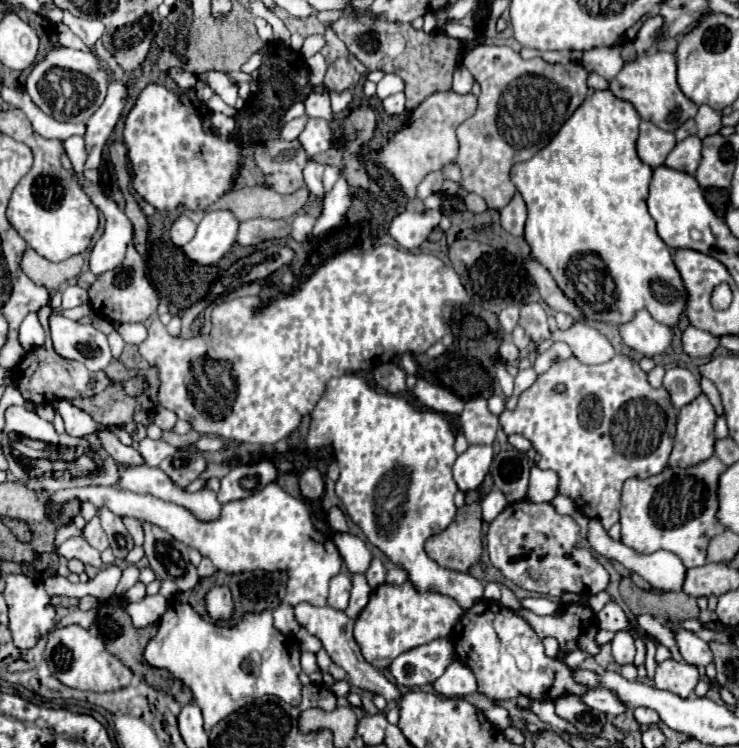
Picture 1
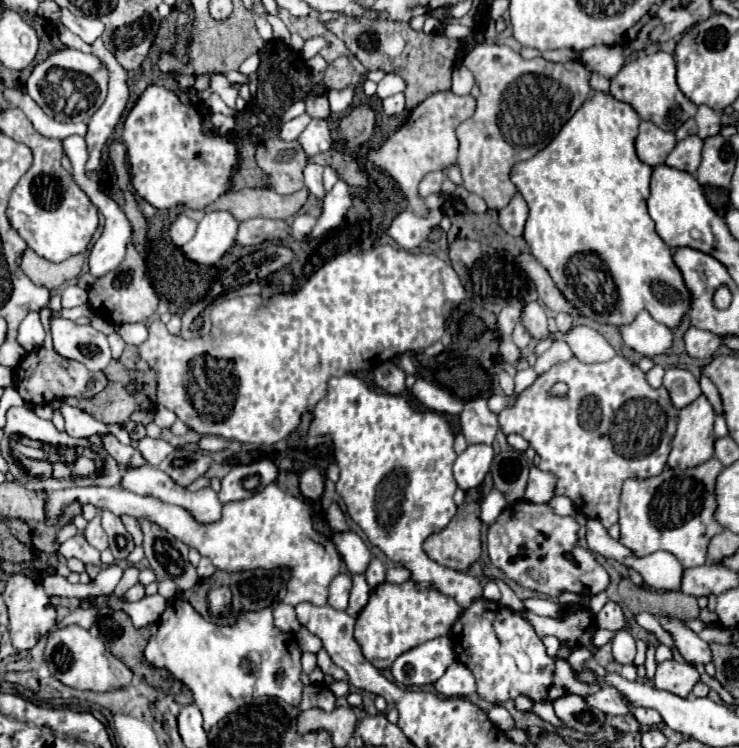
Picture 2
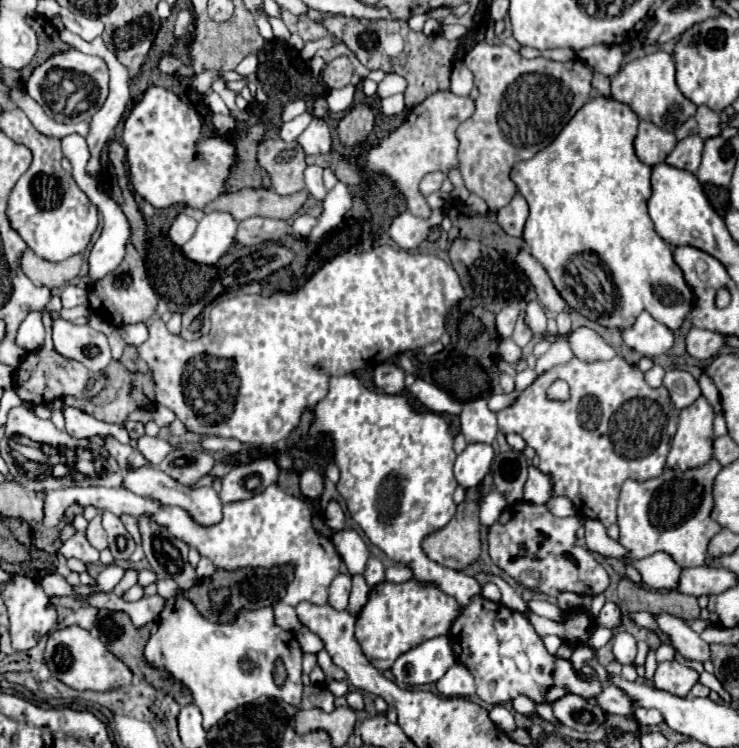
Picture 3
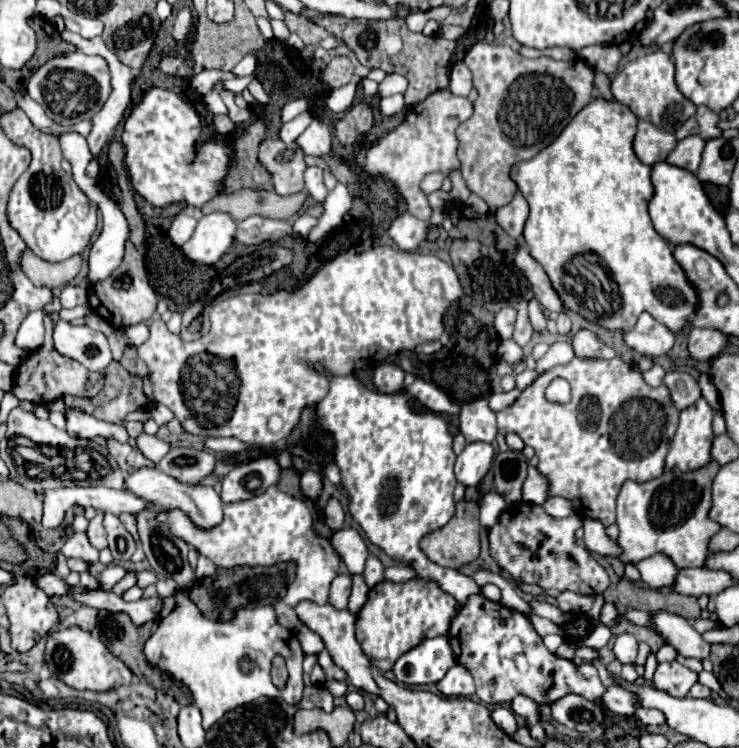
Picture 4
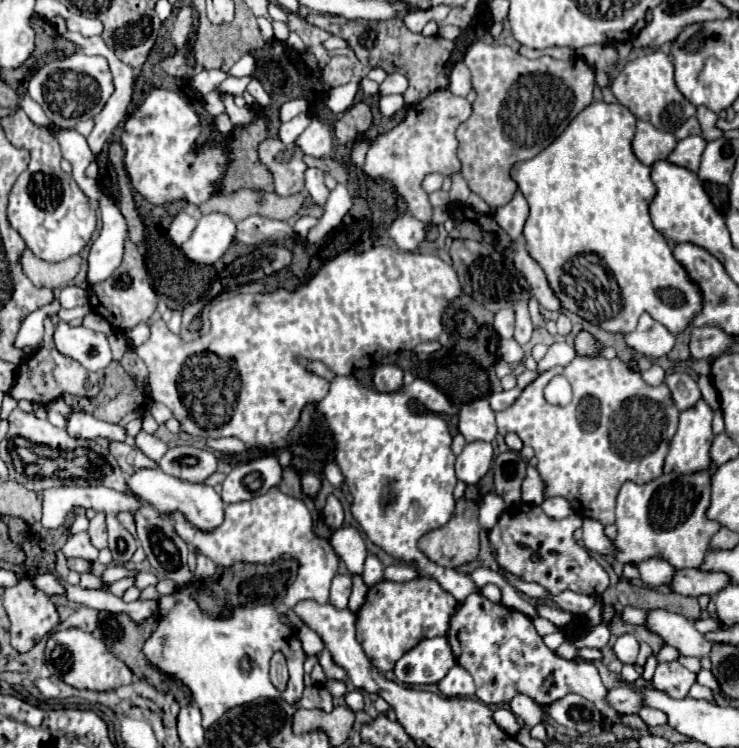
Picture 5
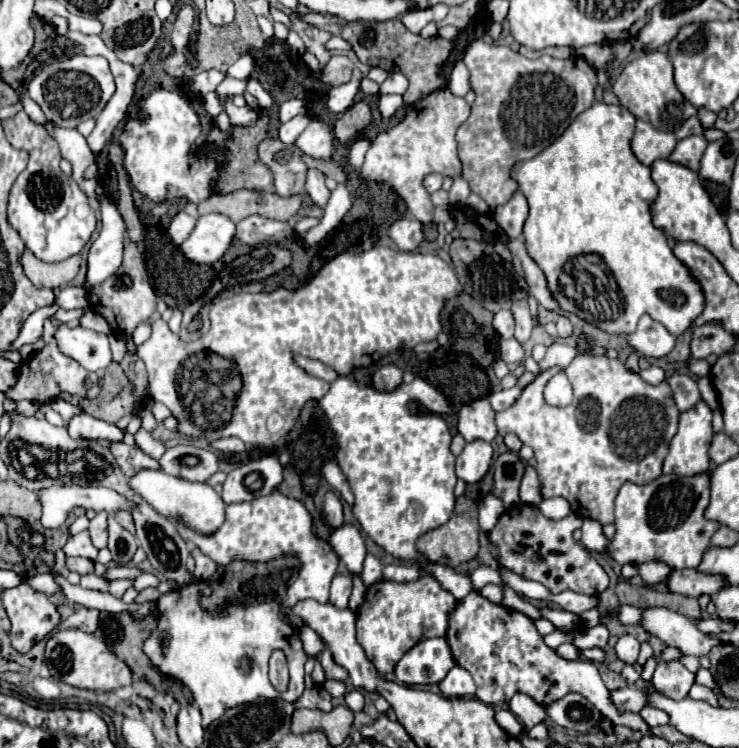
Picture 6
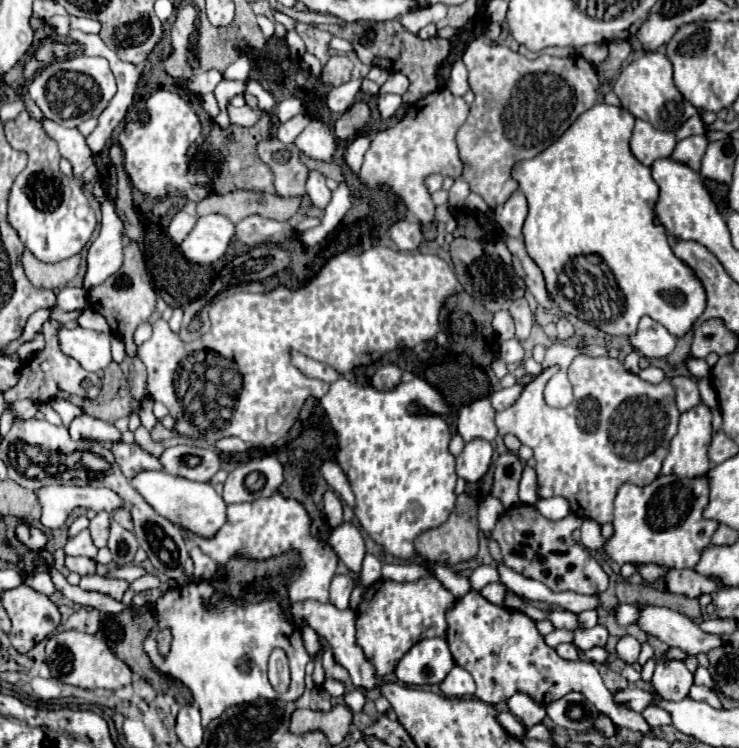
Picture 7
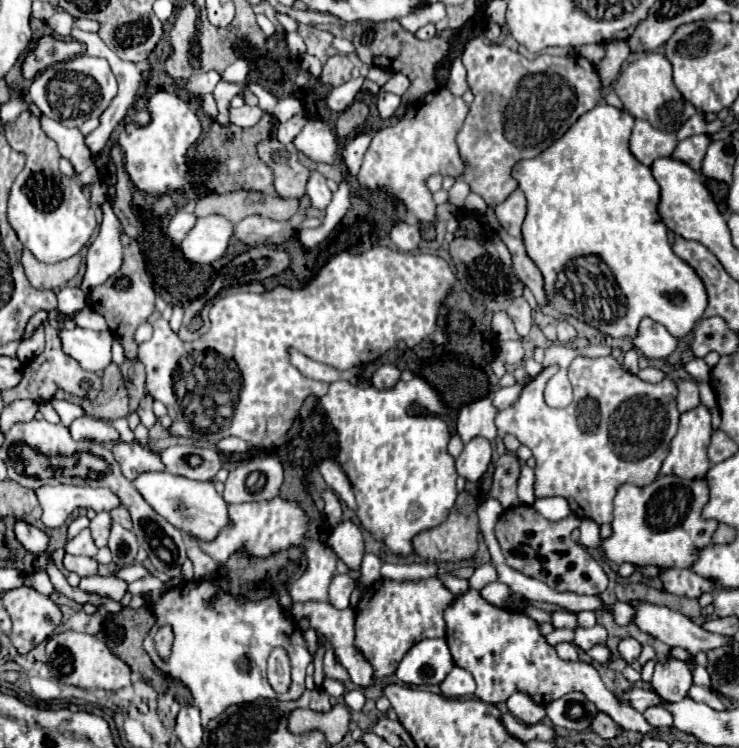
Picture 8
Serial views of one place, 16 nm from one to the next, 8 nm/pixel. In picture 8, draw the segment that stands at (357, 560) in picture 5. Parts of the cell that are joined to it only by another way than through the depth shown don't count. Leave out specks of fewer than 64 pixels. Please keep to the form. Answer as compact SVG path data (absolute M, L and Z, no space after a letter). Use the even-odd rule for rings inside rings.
M342 520L332 528L328 546L346 566L350 566L352 570L360 568L360 560L364 556L364 542L360 528L352 520Z

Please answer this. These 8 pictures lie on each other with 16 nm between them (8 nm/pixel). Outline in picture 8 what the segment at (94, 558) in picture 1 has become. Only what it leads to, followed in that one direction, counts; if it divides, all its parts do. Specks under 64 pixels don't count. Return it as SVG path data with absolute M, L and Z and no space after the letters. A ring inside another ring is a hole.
M82 530L74 540L70 540L64 548L68 554L78 554L78 556L96 556L96 544L92 540L90 530Z

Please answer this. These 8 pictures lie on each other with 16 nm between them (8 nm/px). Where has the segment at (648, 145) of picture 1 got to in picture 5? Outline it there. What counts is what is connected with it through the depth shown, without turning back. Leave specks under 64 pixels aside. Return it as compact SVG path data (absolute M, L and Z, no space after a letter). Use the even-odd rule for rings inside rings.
M638 120L636 134L632 138L632 150L642 164L652 166L656 160L668 158L676 146L676 142L678 140L672 132L658 130L650 122Z

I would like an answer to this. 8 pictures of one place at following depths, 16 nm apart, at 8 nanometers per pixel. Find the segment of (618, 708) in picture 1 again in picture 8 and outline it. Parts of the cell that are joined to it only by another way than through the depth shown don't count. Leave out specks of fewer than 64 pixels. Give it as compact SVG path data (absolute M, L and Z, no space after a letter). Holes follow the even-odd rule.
M632 686L626 694L622 694L620 698L626 698L632 702L632 706L638 710L638 712L644 712L656 704L668 704L668 700L664 700L662 696L658 696L654 690L640 690L636 686Z

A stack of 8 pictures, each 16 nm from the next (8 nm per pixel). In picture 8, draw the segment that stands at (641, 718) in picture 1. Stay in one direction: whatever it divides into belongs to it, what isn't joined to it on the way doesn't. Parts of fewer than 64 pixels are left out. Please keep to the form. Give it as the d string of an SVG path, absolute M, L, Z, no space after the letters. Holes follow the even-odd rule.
M656 706L656 708L650 708L644 712L646 720L652 724L652 726L658 726L658 728L664 728L664 726L672 726L672 714L670 710L662 708L662 706Z

